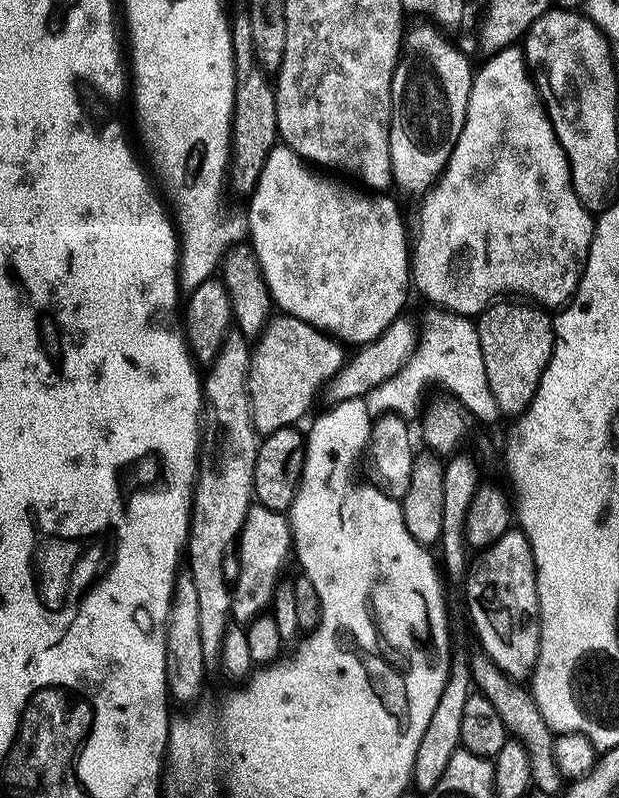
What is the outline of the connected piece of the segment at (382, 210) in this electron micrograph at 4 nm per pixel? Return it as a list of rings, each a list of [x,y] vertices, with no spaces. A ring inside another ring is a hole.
[[[278,146],[273,150],[270,154],[270,158],[266,162],[266,166],[262,170],[262,178],[256,184],[255,192],[251,193],[250,201],[252,200],[252,209],[246,213],[246,219],[248,222],[248,231],[250,233],[250,245],[253,251],[256,253],[257,262],[261,266],[261,270],[264,272],[265,282],[268,284],[268,288],[271,292],[271,299],[274,301],[275,307],[281,308],[284,312],[289,312],[292,316],[304,316],[300,318],[311,318],[313,321],[316,320],[340,320],[340,332],[339,335],[341,337],[344,336],[352,336],[352,340],[356,343],[356,346],[363,346],[366,344],[373,344],[376,342],[379,336],[384,335],[384,331],[389,328],[390,326],[394,326],[394,322],[398,319],[401,319],[405,315],[404,306],[408,302],[408,288],[410,292],[410,232],[407,232],[404,229],[404,224],[402,221],[399,220],[400,216],[400,208],[398,205],[395,204],[394,201],[391,200],[391,195],[388,194],[365,194],[359,187],[353,186],[351,183],[348,184],[335,184],[332,180],[327,180],[327,175],[321,174],[319,171],[313,170],[309,165],[305,162],[303,158],[299,154],[294,151],[292,148],[286,148],[283,146]]]

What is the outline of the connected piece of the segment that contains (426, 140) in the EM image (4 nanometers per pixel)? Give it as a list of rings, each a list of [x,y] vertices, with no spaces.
[[[416,22],[416,25],[407,29],[404,37],[404,50],[400,54],[400,61],[396,67],[396,73],[394,74],[394,82],[392,83],[392,129],[390,130],[390,154],[392,155],[392,174],[397,185],[401,184],[408,192],[421,192],[421,194],[427,194],[436,187],[439,179],[443,176],[444,171],[448,168],[454,150],[458,146],[458,142],[462,138],[462,130],[466,126],[466,118],[468,117],[468,107],[470,106],[470,98],[472,97],[472,81],[474,79],[474,67],[451,44],[448,40],[449,37],[445,35],[441,29],[437,28],[435,24],[431,22]]]

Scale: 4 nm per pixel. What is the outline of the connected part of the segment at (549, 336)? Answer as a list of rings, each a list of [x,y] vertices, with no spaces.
[[[496,302],[479,317],[482,354],[493,398],[505,417],[519,418],[527,412],[536,397],[540,379],[548,369],[552,350],[556,347],[553,325],[544,321],[545,309],[540,306],[519,308],[516,304]]]

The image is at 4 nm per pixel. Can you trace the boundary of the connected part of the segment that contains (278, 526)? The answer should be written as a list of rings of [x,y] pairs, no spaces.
[[[253,503],[252,508],[246,514],[246,522],[240,531],[238,541],[238,556],[240,552],[240,573],[236,576],[236,584],[231,589],[232,593],[232,611],[231,619],[242,626],[249,626],[260,616],[269,611],[272,599],[276,596],[276,587],[280,584],[280,575],[284,572],[284,567],[288,564],[288,559],[294,556],[294,528],[290,523],[289,517],[283,512],[266,510],[266,506]]]

